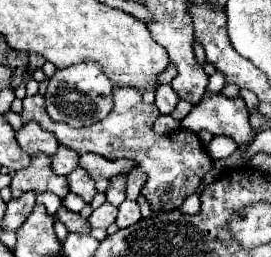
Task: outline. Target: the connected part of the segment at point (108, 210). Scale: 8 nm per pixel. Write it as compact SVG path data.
M106 201L104 205L100 205L98 209L92 211L92 215L90 215L88 221L90 221L92 227L102 227L102 229L106 229L108 225L114 223L116 215L118 215L118 207L114 207L112 203Z

